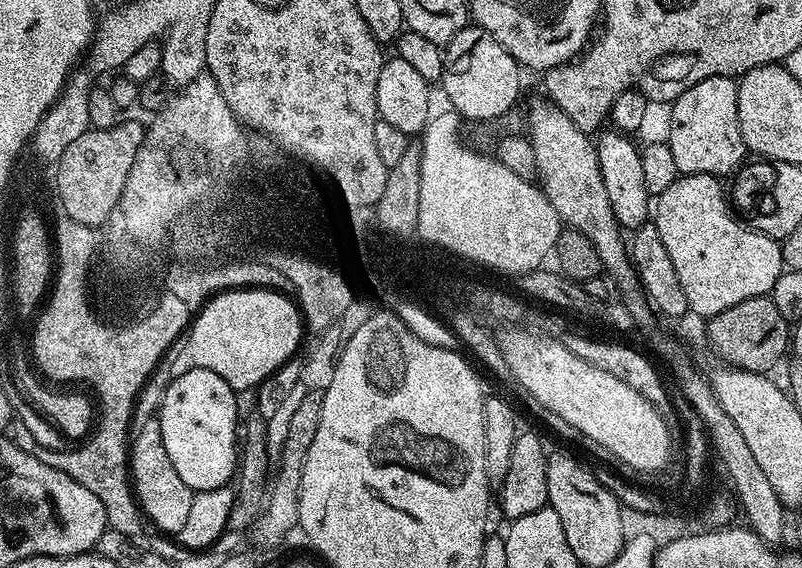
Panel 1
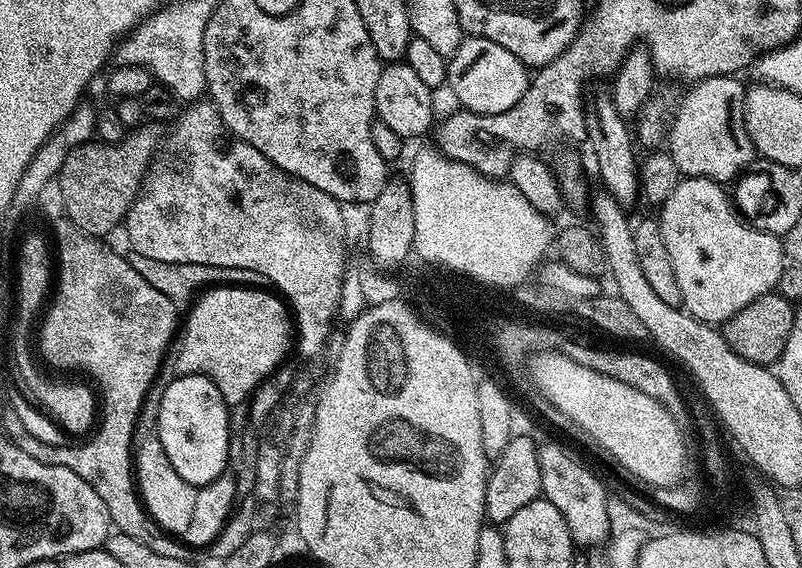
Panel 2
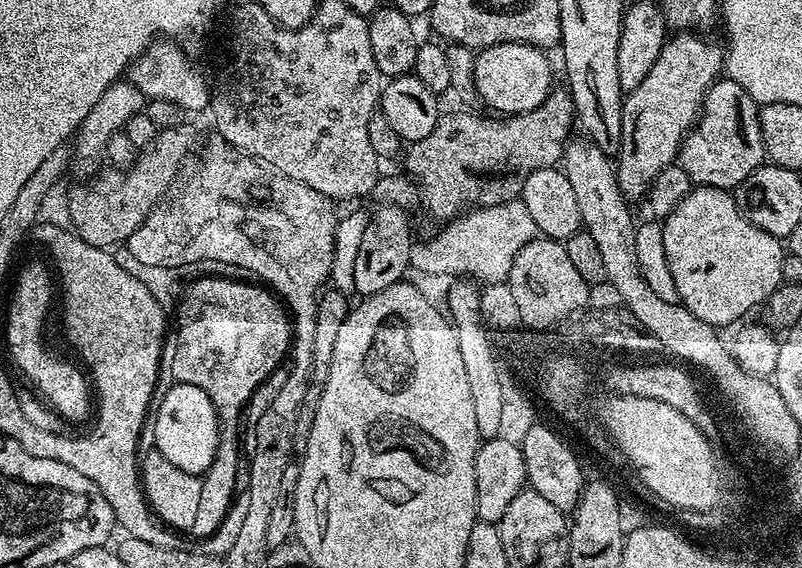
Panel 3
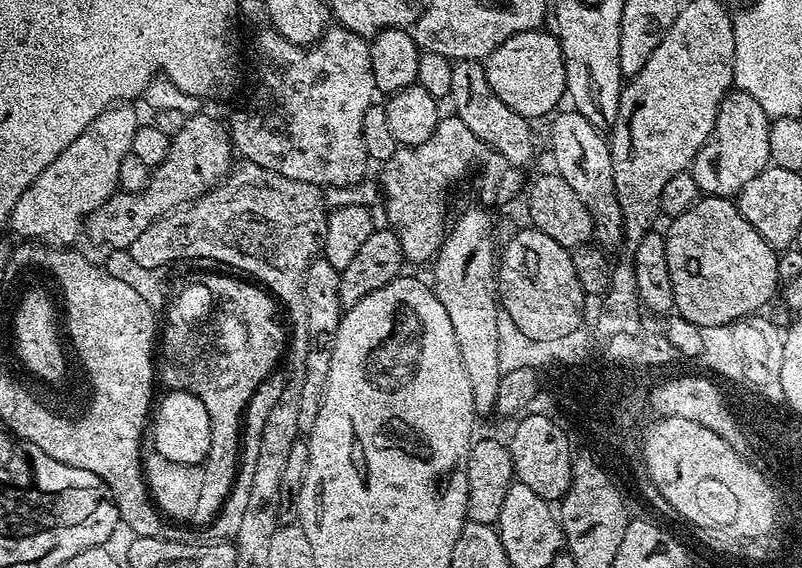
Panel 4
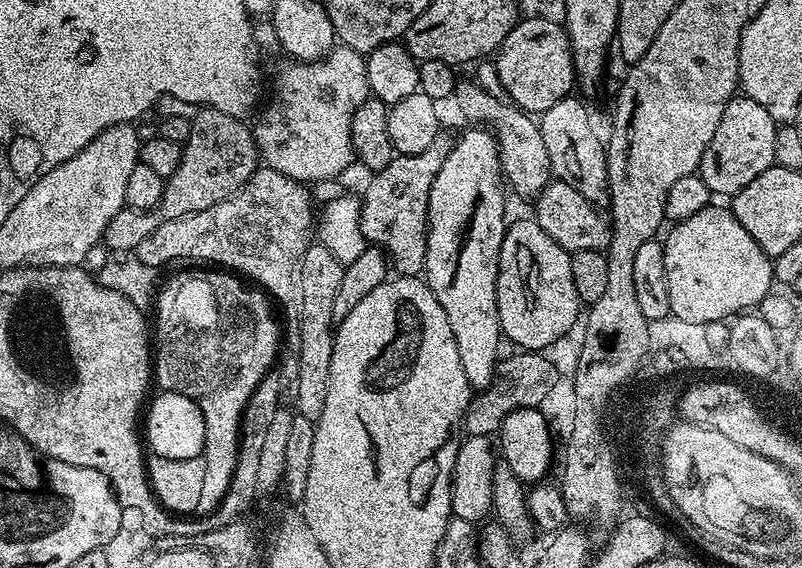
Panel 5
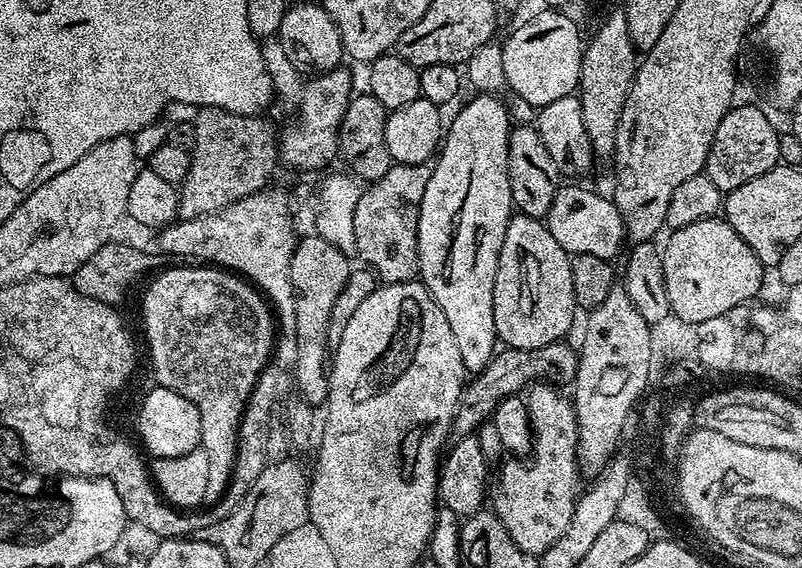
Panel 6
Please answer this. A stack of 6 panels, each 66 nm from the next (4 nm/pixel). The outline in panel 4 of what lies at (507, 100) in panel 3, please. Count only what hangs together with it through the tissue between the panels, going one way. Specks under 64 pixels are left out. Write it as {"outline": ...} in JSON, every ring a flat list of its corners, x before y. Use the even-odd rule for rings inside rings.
{"outline":[[544,31,505,35,502,46,487,53,484,64,490,90,494,90,494,94,498,94,498,98,510,106,510,110,522,114,529,122,536,122,539,116,547,117,555,113,561,107,560,99,563,101,566,96,566,66,560,41,551,31]]}

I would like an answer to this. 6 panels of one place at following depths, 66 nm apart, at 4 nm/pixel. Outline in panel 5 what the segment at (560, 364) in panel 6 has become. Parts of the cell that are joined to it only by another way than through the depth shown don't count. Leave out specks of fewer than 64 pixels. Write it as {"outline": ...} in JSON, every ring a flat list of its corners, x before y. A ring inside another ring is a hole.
{"outline":[[520,350,512,356,501,359,496,365,496,373,490,382,490,386,479,389,468,402,468,409,464,412,462,428,468,436,487,436,499,433,502,422,510,414,514,414,514,410,522,410,523,408,540,408,543,400,552,392,552,387,558,381,558,375,550,358,544,356,540,350]]}

